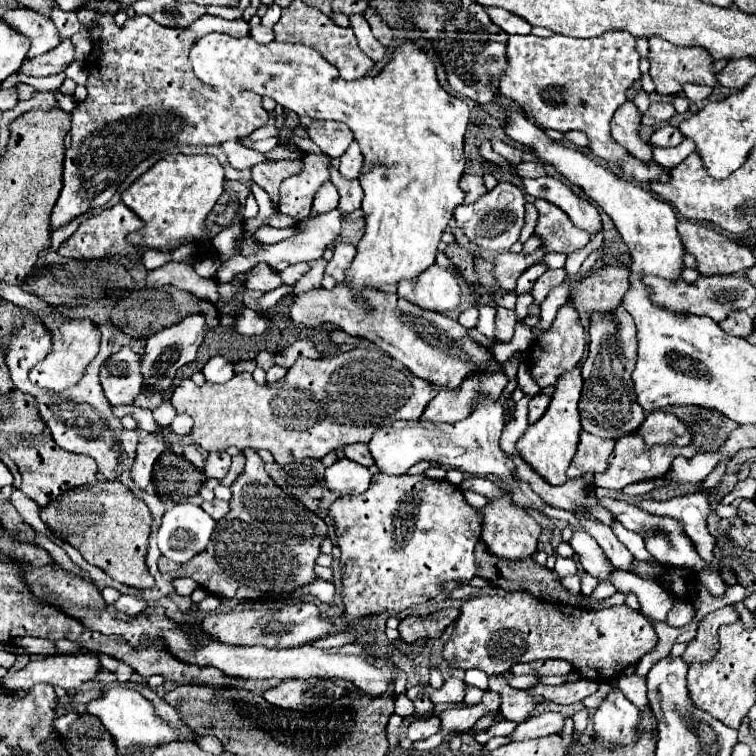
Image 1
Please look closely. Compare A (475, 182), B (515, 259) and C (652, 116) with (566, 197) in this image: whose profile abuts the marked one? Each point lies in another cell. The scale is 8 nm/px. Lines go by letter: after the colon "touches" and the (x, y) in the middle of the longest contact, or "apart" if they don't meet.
A: apart
B: apart
C: apart

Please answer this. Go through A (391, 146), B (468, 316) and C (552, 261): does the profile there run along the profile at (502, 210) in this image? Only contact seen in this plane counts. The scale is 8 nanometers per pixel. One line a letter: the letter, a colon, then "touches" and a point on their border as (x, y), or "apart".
A: touches (455, 207)
B: apart
C: apart

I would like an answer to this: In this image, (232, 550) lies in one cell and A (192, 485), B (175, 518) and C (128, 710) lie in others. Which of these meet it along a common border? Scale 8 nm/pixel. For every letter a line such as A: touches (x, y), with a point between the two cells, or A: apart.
A: apart
B: touches (196, 554)
C: apart

